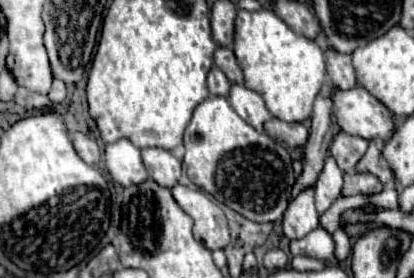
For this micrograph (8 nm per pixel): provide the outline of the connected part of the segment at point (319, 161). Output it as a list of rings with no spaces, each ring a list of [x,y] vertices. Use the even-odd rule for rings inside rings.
[[[324,85],[314,101],[312,111],[312,127],[310,137],[304,145],[304,169],[292,187],[290,201],[308,187],[316,185],[316,179],[324,167],[324,159],[328,155],[328,145],[334,137],[334,123],[332,123],[332,93],[334,85]]]

